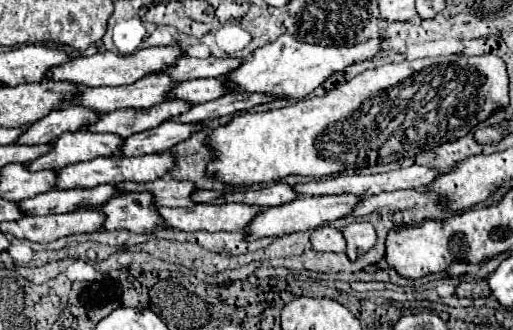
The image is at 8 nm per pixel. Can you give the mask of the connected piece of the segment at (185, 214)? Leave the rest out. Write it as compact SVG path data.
M196 203L192 207L168 209L160 207L160 215L166 221L166 227L180 231L244 231L244 225L256 217L262 209L256 205L240 205L240 203Z

